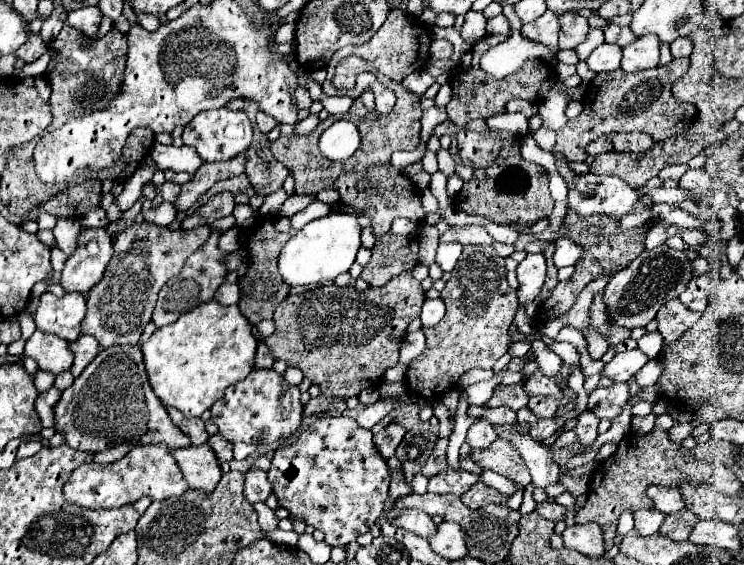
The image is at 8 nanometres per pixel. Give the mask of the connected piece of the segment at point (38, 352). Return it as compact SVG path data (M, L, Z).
M34 331L34 335L26 341L24 355L38 361L42 371L58 375L62 371L70 371L74 353L68 349L68 341L56 335L48 335L42 331Z

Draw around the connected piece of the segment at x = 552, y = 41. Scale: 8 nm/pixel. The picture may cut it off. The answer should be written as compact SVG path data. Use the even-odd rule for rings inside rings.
M546 11L542 17L538 17L534 23L526 23L522 27L522 35L530 37L534 41L544 43L550 49L558 51L558 17L552 11Z

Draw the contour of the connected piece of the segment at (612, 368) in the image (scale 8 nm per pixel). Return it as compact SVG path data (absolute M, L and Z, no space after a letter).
M632 349L626 353L618 353L602 371L602 375L612 377L614 381L628 381L632 375L636 375L646 363L650 361L648 355L644 355L640 349Z

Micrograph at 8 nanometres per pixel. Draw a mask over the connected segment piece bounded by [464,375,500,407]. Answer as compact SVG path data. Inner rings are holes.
M500 375L492 377L490 381L480 381L480 383L474 383L474 385L466 387L464 391L466 391L466 397L468 397L468 405L484 407L490 401L498 383L500 383Z

